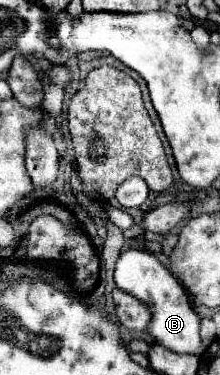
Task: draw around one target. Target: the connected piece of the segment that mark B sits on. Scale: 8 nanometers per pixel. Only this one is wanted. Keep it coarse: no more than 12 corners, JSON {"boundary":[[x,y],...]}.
{"boundary":[[129,249],[115,283],[149,305],[147,331],[175,353],[201,355],[199,317],[169,269]]}

